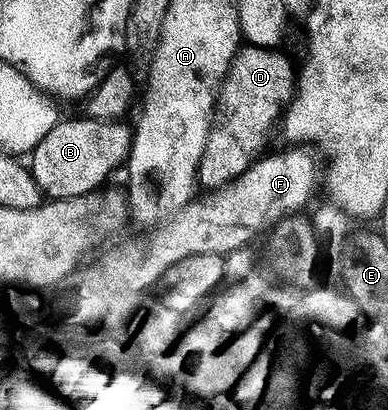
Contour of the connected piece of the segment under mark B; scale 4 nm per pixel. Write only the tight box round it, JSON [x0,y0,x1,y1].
[28,118,132,200]

